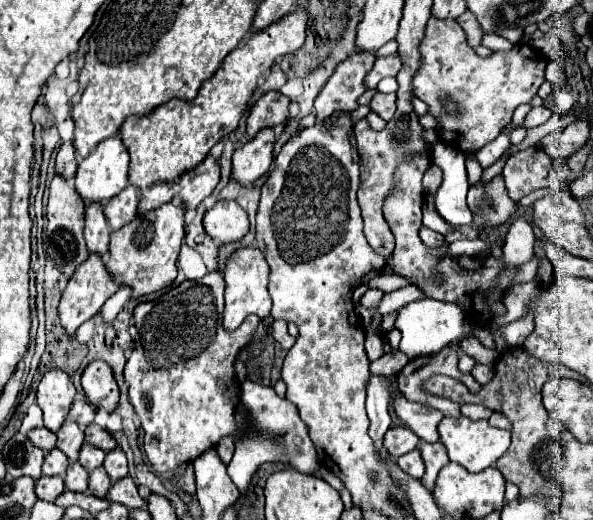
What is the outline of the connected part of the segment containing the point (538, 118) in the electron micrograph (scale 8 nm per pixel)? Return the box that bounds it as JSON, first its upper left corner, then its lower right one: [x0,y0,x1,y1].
[524,106,552,128]

